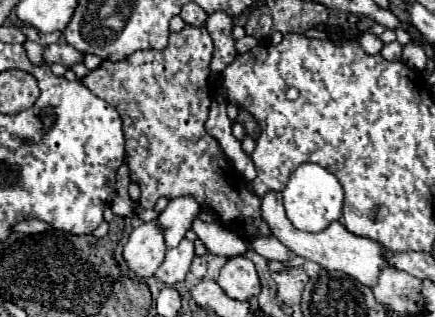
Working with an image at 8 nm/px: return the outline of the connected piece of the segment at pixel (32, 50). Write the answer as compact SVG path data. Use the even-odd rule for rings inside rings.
M27 40L25 42L25 50L27 50L27 56L31 60L33 66L43 66L43 58L41 58L41 46L37 42L31 42Z

